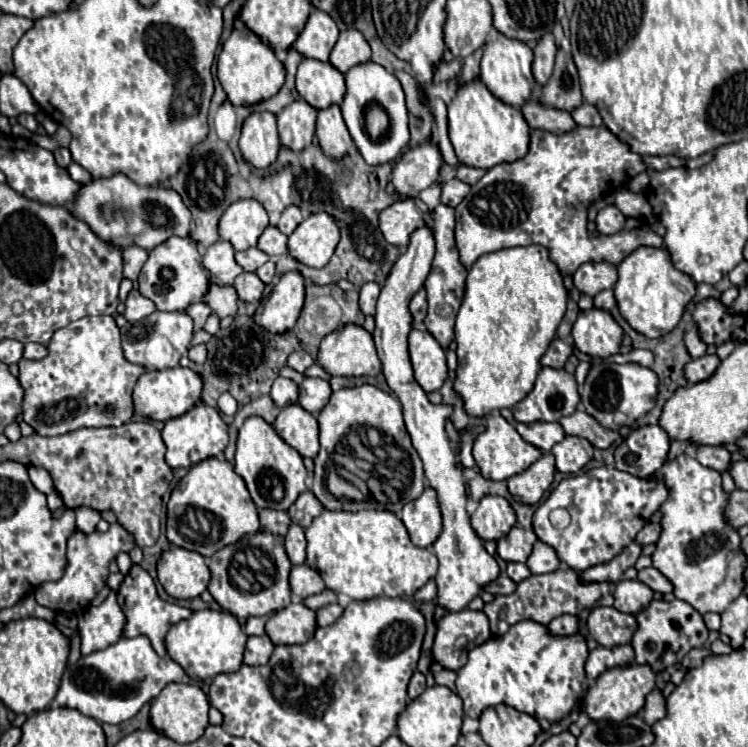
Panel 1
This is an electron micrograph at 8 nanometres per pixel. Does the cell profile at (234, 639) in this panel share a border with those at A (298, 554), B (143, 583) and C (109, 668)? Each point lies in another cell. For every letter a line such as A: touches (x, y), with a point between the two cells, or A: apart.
A: apart
B: touches (169, 629)
C: touches (179, 665)

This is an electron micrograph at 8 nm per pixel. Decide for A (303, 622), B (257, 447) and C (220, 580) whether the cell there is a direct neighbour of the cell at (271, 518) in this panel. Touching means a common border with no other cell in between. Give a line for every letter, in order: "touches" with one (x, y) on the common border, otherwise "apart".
A: apart
B: touches (272, 509)
C: touches (272, 532)

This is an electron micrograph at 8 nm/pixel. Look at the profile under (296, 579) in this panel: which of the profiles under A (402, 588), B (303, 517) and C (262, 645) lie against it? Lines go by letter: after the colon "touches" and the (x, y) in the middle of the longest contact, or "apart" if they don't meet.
A: touches (319, 573)
B: apart
C: apart

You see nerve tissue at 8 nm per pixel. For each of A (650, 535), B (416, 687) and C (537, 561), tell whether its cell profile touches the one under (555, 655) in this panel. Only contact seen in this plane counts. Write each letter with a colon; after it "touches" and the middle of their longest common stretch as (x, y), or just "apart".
A: apart
B: apart
C: apart

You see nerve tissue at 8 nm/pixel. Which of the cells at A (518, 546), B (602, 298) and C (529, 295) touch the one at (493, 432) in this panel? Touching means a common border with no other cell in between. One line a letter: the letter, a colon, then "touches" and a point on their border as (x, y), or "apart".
A: apart
B: apart
C: touches (492, 412)

